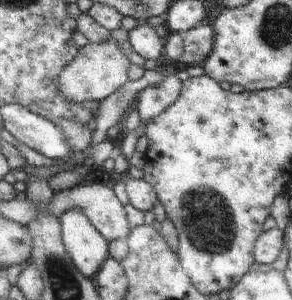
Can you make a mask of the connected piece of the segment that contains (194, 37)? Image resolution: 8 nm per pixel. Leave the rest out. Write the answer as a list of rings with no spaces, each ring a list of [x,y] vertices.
[[[204,22],[189,32],[181,32],[181,36],[184,38],[185,50],[177,62],[186,65],[202,65],[212,54],[216,44],[215,29]]]

